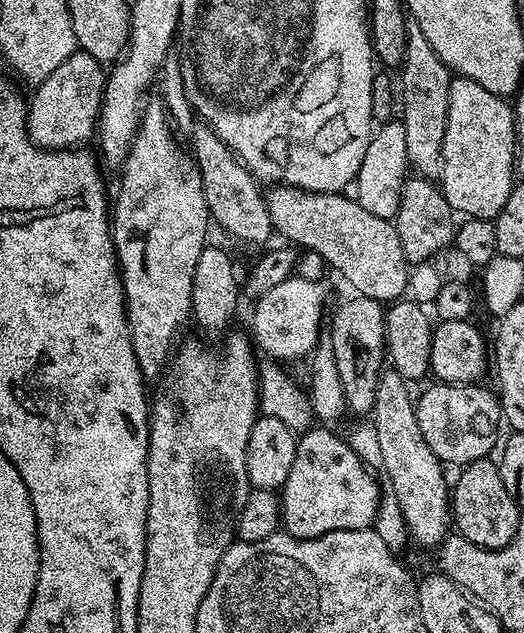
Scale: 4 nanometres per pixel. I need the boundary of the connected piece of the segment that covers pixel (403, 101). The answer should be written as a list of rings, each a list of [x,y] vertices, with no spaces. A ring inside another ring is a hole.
[[[409,19],[406,26],[406,54],[398,69],[398,108],[404,115],[408,167],[415,175],[435,181],[442,170],[442,142],[446,138],[446,118],[450,110],[450,86],[453,73],[434,54],[434,46],[422,34],[422,26]]]

